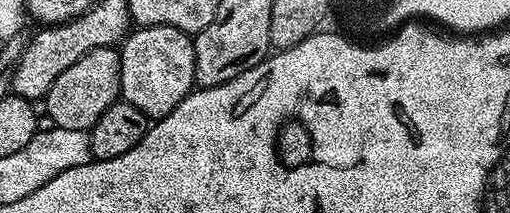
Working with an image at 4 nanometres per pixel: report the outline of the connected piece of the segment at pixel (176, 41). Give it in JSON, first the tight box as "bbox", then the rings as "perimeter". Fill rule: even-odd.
{"bbox":[119,27,196,121],"perimeter":[[[139,27],[124,38],[119,51],[121,65],[122,102],[141,109],[141,113],[158,121],[168,115],[186,95],[190,95],[196,86],[195,81],[195,44],[192,36],[181,29],[172,27]]]}

